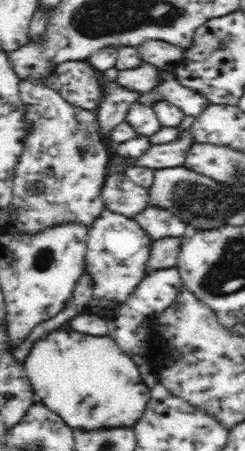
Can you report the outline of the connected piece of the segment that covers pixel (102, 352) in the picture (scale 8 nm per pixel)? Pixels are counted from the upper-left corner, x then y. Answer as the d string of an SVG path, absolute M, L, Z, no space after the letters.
M63 327L51 330L44 338L34 341L23 365L37 402L48 406L72 428L98 430L126 424L134 427L142 416L151 394L151 389L140 378L134 360L126 356L108 335L92 336Z

